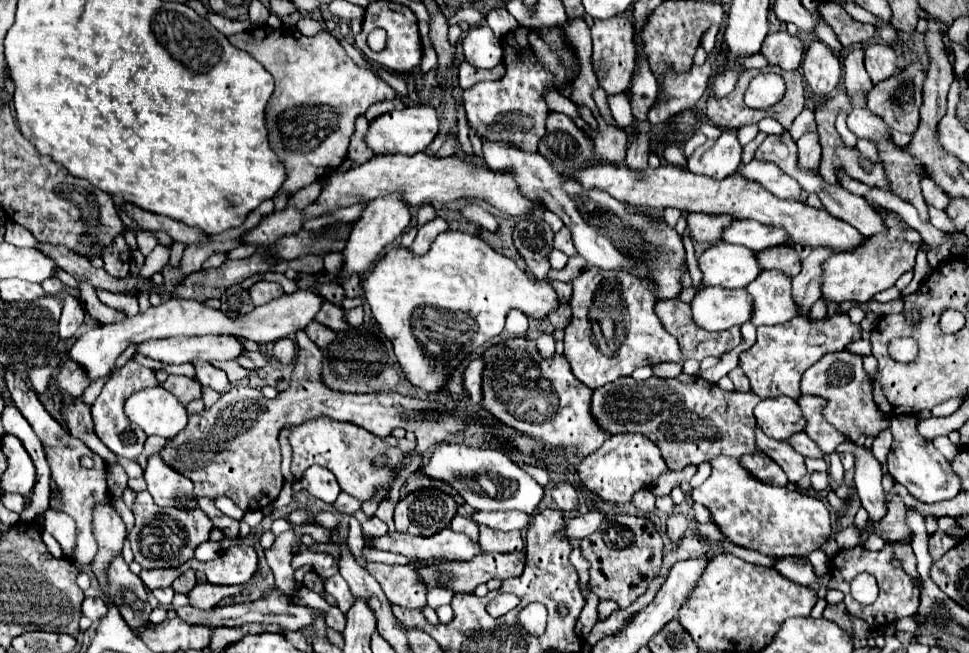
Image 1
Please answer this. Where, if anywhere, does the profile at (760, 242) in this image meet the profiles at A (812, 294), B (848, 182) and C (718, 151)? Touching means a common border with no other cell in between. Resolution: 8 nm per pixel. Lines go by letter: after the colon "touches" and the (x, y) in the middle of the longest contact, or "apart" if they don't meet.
A: apart
B: apart
C: apart

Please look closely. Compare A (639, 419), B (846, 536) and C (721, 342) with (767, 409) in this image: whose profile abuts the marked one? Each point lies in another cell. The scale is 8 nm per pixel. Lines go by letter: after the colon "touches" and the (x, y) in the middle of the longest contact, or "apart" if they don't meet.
A: touches (753, 413)
B: apart
C: apart

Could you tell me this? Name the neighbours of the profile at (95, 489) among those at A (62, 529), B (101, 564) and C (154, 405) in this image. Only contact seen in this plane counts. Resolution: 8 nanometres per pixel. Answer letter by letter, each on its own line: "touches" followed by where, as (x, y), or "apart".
A: touches (74, 522)
B: touches (93, 528)
C: apart

